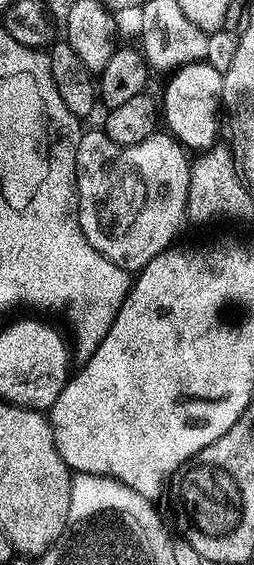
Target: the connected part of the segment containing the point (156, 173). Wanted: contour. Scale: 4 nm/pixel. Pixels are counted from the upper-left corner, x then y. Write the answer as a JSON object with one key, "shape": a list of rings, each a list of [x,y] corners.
{"shape":[[[85,130],[76,142],[76,200],[78,221],[86,241],[123,271],[140,272],[158,253],[173,246],[172,238],[179,233],[188,215],[191,176],[189,152],[170,133],[157,133],[138,145],[123,147],[110,141],[103,130]]]}

